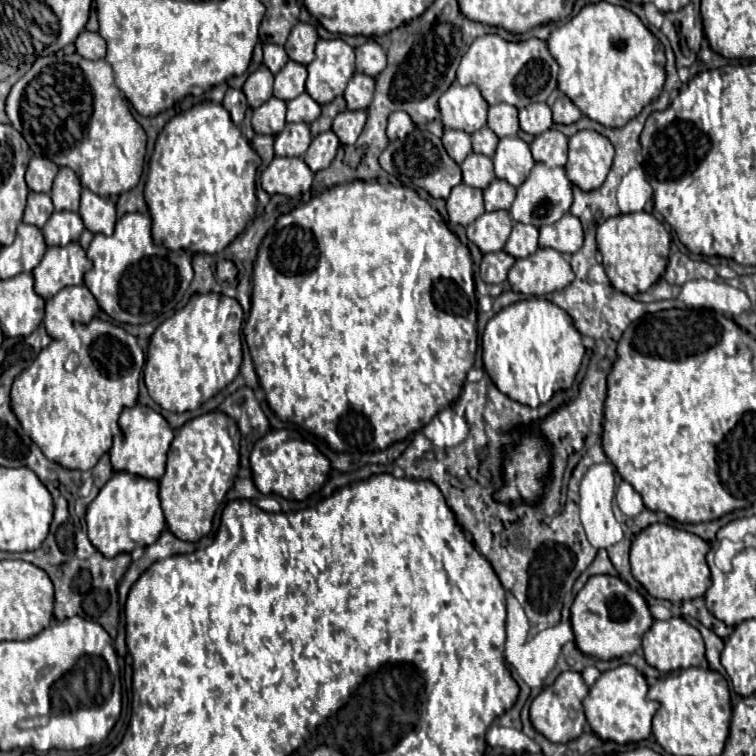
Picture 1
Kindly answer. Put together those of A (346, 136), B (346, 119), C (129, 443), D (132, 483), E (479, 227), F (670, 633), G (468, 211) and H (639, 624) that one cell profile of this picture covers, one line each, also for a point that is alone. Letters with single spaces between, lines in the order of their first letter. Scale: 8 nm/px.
A B
C
D
E
F
G
H

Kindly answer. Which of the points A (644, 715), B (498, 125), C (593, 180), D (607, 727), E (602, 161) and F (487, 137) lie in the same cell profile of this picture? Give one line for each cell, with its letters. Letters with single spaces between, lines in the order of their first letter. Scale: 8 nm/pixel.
A D
B
C E
F

